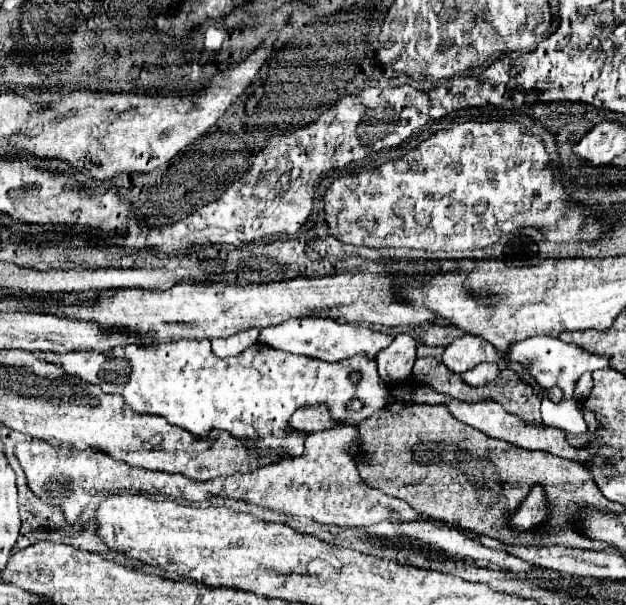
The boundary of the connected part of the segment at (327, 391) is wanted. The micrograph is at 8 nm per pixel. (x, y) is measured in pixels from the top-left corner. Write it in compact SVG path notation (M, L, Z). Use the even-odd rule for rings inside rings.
M165 341L165 343L155 343L155 345L123 345L123 347L113 347L109 351L73 351L73 353L53 353L53 351L41 351L39 353L43 361L61 365L67 375L79 377L91 385L99 385L105 393L119 393L125 403L137 411L137 413L153 413L161 415L173 425L193 433L199 439L209 437L211 431L227 431L229 435L243 439L249 445L249 449L255 451L255 455L267 455L275 451L275 455L289 455L289 457L301 457L305 453L305 431L297 431L289 425L289 417L295 413L295 409L301 407L311 407L311 405L327 405L331 417L339 423L347 425L359 425L363 423L369 415L375 411L385 409L389 403L389 385L381 381L377 375L375 361L367 357L365 353L359 353L351 359L337 361L337 363L327 363L327 361L317 361L311 357L295 357L285 351L271 349L269 345L255 343L243 353L235 357L217 357L211 351L209 341ZM359 369L363 373L363 379L357 387L349 383L349 371ZM351 397L359 397L363 401L363 411L357 415L349 415L345 411L345 403L349 403Z

